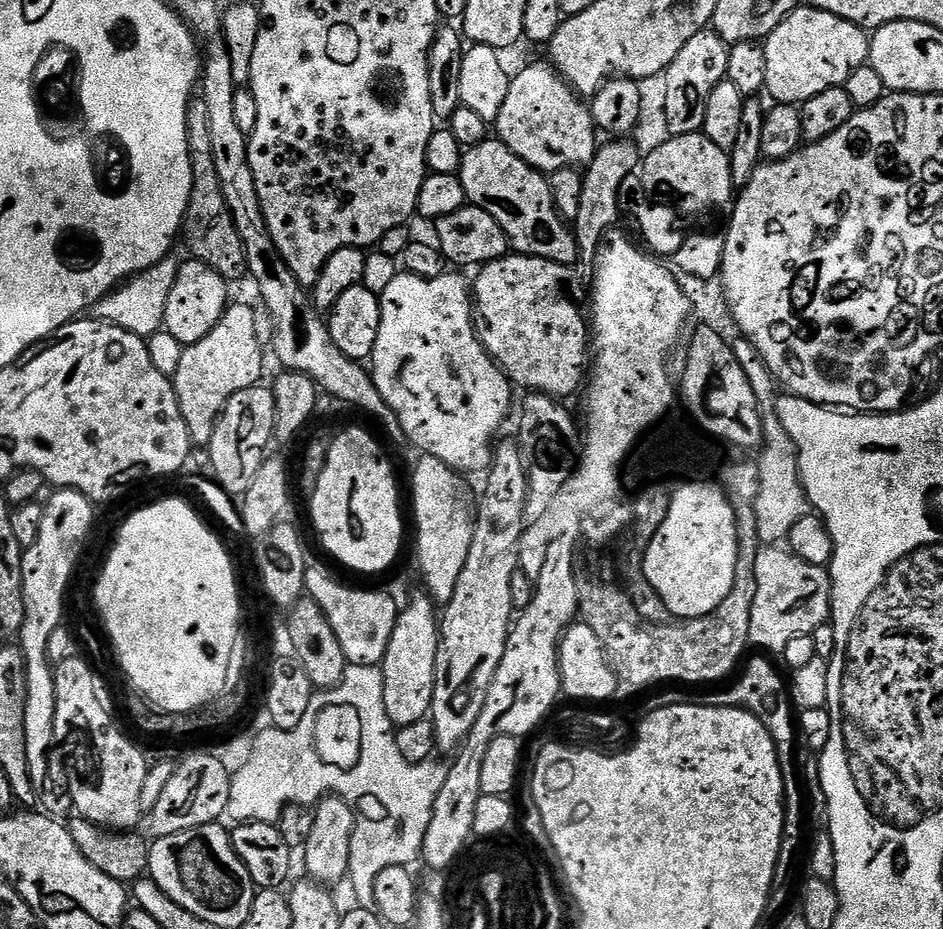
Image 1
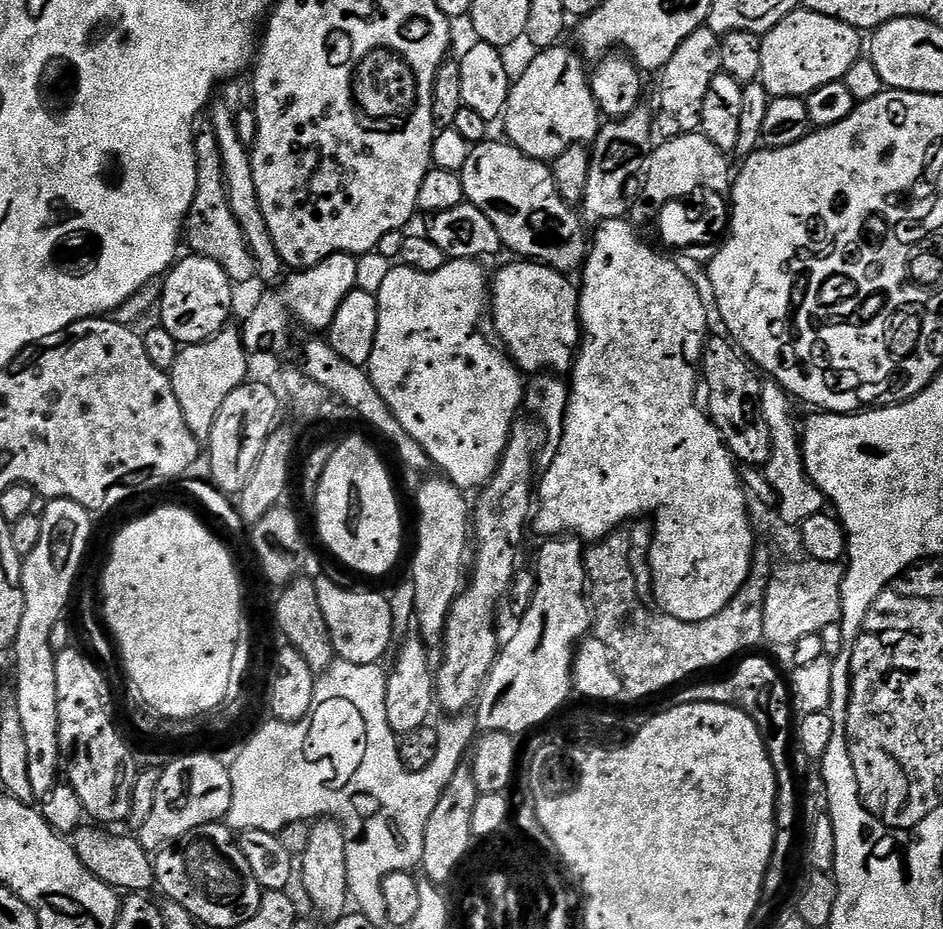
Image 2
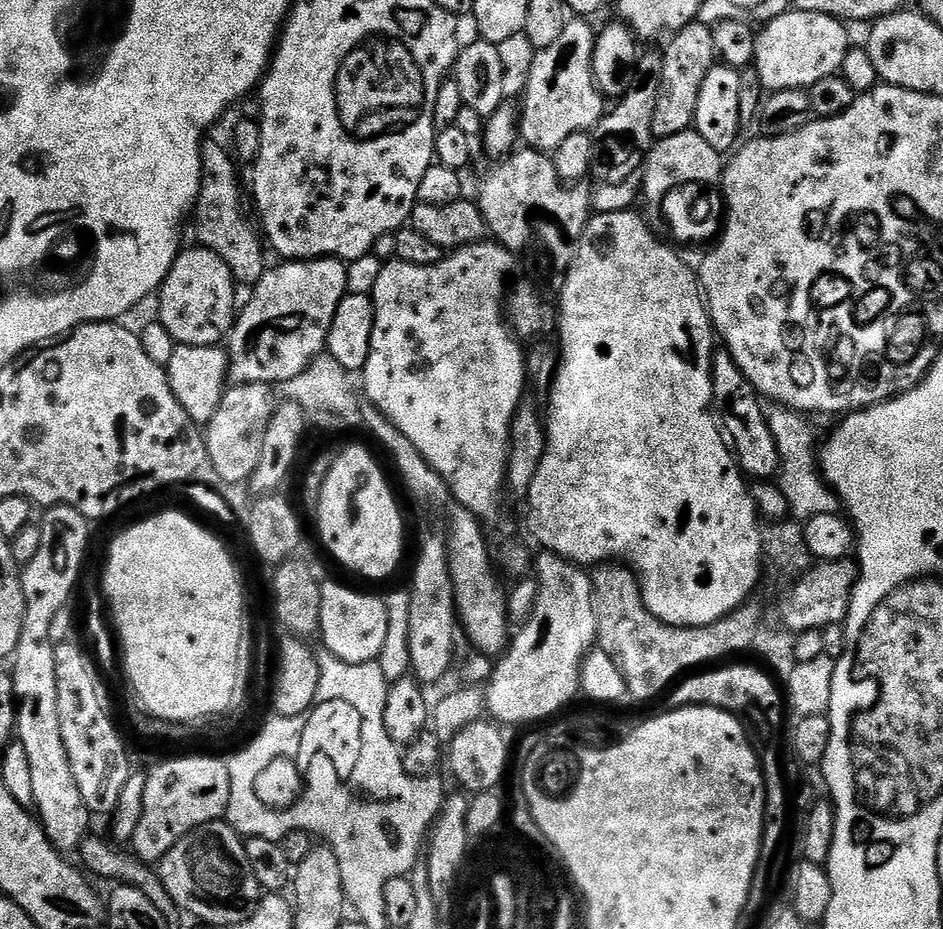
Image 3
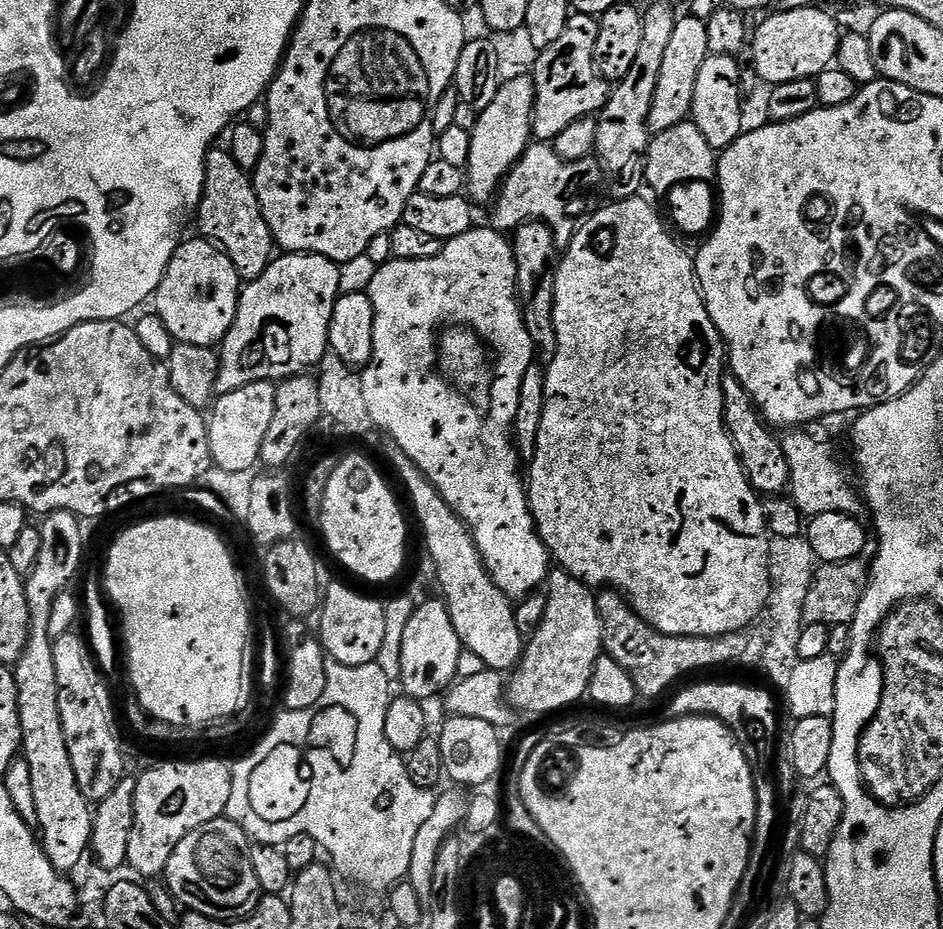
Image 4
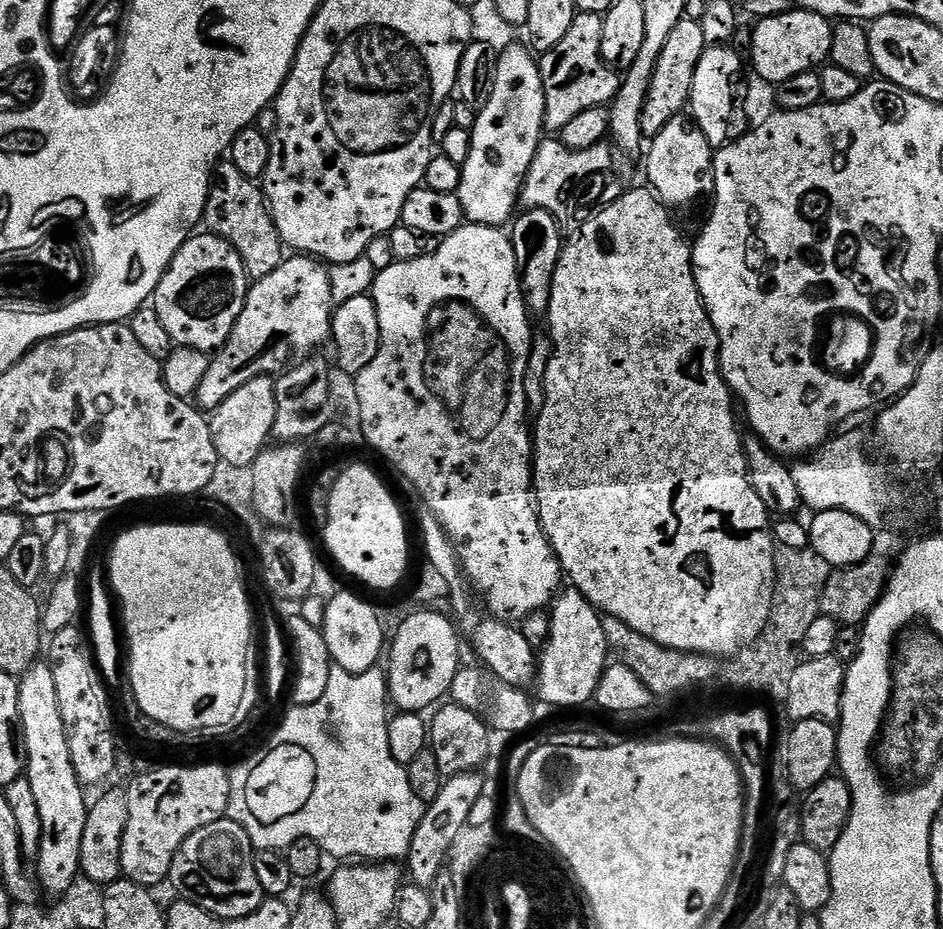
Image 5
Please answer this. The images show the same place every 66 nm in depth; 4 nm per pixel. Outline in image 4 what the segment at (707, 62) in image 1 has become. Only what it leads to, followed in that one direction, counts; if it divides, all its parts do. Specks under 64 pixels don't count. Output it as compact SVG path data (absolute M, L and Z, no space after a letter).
M684 14L677 19L674 34L666 45L666 54L662 57L662 70L658 73L658 90L654 90L654 102L650 102L648 130L652 136L670 130L670 126L685 123L691 117L694 102L694 85L698 83L698 70L702 62L710 55L706 46L706 26L704 21Z

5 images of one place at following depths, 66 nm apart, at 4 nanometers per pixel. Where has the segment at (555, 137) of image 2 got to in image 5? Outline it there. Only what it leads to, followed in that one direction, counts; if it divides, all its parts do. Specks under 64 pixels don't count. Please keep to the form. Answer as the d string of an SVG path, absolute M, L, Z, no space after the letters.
M580 12L574 18L566 38L554 50L539 57L540 77L544 87L544 127L558 134L582 110L611 105L620 89L621 73L611 68L602 58L603 15L598 12Z

